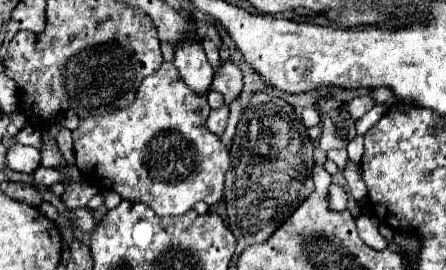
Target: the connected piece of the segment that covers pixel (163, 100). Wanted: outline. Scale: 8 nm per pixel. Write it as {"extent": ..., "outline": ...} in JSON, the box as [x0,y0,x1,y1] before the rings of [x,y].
{"extent":[72,63,230,217],"outline":[[[162,63],[154,75],[142,81],[138,95],[130,107],[122,107],[118,111],[112,111],[110,115],[80,119],[78,129],[72,131],[76,167],[80,169],[86,183],[102,185],[108,191],[116,191],[122,199],[144,203],[158,217],[182,215],[190,211],[196,201],[214,205],[222,199],[224,173],[230,165],[230,157],[220,137],[208,131],[208,113],[210,105],[206,101],[206,93],[194,93],[172,63]]]}

